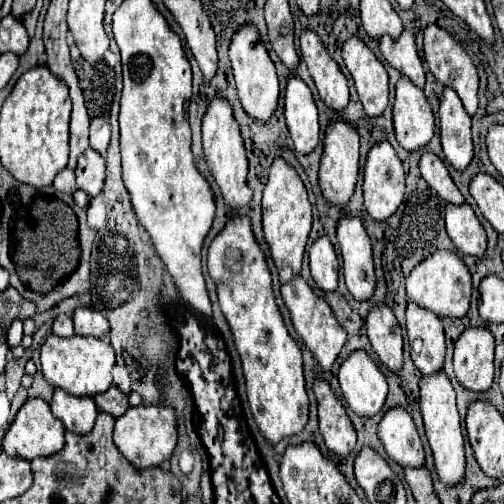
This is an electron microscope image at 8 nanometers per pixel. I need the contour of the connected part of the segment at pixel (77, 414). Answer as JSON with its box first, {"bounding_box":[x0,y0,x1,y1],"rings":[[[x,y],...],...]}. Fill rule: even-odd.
{"bounding_box":[51,389,99,435],"rings":[[[55,389],[53,393],[51,411],[59,421],[63,421],[65,431],[71,431],[77,435],[91,433],[97,413],[99,413],[91,397],[65,395],[61,389]]]}

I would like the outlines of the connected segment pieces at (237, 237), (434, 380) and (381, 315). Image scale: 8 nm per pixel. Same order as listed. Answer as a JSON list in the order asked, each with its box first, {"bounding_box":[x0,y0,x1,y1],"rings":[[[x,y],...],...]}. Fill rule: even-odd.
[{"bounding_box":[207,215,309,445],"rings":[[[233,215],[229,219],[225,229],[209,247],[207,267],[213,283],[217,285],[221,311],[227,317],[243,363],[253,417],[265,441],[269,445],[277,445],[281,439],[303,431],[309,415],[309,399],[305,393],[301,349],[287,333],[275,305],[271,273],[267,269],[265,255],[253,237],[249,217]]]},{"bounding_box":[419,371,465,487],"rings":[[[443,371],[423,377],[419,387],[421,387],[421,413],[425,421],[425,433],[433,451],[437,477],[445,487],[461,485],[465,479],[465,451],[463,451],[463,435],[459,427],[459,413],[455,407],[455,391]]]},{"bounding_box":[365,305,403,373],"rings":[[[385,305],[373,309],[369,313],[365,325],[367,325],[367,335],[371,341],[371,347],[377,353],[379,361],[391,373],[401,373],[403,339],[401,339],[401,329],[399,329],[399,323],[397,323],[393,311],[389,311],[389,307],[385,307]]]}]

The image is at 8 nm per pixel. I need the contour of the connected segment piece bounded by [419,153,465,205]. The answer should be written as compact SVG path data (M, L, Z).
M423 153L419 167L421 167L423 179L429 183L431 189L437 191L437 195L439 195L441 199L445 199L447 203L453 203L453 205L465 203L461 191L455 187L453 179L449 177L449 171L447 171L445 163L443 163L437 155L433 155L433 153Z

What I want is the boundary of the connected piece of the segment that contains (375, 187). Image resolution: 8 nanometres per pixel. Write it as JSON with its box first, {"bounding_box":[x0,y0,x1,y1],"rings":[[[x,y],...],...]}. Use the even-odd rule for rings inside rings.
{"bounding_box":[365,141,405,221],"rings":[[[389,141],[371,147],[365,163],[365,209],[371,219],[387,221],[403,201],[405,173]]]}

